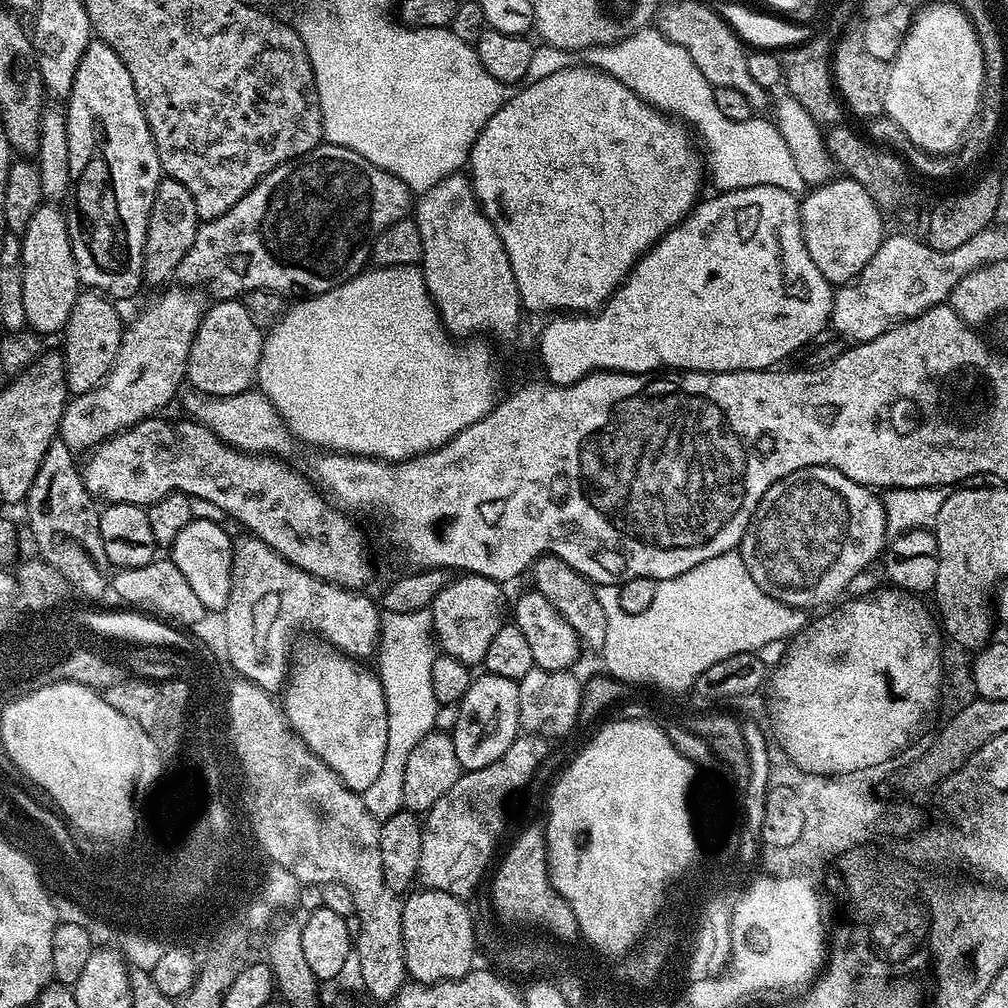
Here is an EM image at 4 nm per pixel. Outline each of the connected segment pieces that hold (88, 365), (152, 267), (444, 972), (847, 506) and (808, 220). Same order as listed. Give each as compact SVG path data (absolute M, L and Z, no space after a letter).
M84 290L77 295L76 305L64 327L64 381L73 397L94 390L108 376L118 358L120 343L126 331L125 321L120 321L120 312L109 297L95 290Z
M161 179L156 187L152 209L148 215L148 237L144 247L144 284L164 284L175 277L182 258L194 246L196 231L202 221L194 206L194 198L190 198L190 190L177 180Z
M425 887L421 891L413 891L402 904L404 961L409 977L417 984L440 984L444 980L462 978L473 971L476 956L478 960L476 928L472 925L468 904L440 889Z
M810 466L802 470L794 470L789 476L783 476L781 480L773 482L770 490L766 490L766 494L762 494L762 498L752 515L752 520L748 523L748 528L744 532L744 537L739 542L738 551L742 562L746 562L746 570L750 570L750 578L754 578L754 582L758 582L758 586L767 596L783 604L789 604L791 608L806 608L812 598L808 594L803 594L804 590L808 589L812 584L818 583L830 568L834 566L840 568L841 583L846 584L853 576L859 576L859 574L863 573L869 567L867 564L875 556L877 559L881 555L886 544L886 525L881 508L881 501L873 489L866 488L862 484L855 484L854 481L846 478L838 470L826 466Z
M845 176L839 179L813 187L799 203L803 244L815 266L833 286L855 280L886 236L883 211L866 188L857 180Z

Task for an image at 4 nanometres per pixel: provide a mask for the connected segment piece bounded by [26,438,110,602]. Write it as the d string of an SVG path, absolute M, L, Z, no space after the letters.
M53 440L50 450L46 450L46 458L42 458L42 466L38 466L38 474L34 474L34 482L28 491L26 507L26 522L35 527L40 542L38 548L43 549L48 560L56 564L72 583L83 588L89 601L96 602L109 595L110 565L102 546L101 509L86 490L77 453L66 446L64 440Z

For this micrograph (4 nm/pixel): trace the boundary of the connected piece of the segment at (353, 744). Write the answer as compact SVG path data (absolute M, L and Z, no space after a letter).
M320 647L324 648L308 648L300 657L295 657L290 683L282 692L284 715L288 718L288 725L303 738L314 754L318 754L318 758L322 758L322 762L326 762L326 766L330 766L330 770L334 770L334 774L338 774L340 781L353 792L362 794L378 778L382 758L386 755L388 711L384 691L379 679L373 673L371 676L366 669L359 668L355 659L331 647Z

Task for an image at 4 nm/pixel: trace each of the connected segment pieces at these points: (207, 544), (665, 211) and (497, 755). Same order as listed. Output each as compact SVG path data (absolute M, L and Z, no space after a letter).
M194 518L170 546L170 559L174 566L182 570L186 582L190 582L194 594L198 594L202 606L209 613L223 613L228 605L232 589L232 541L233 537L228 536L222 525L212 520Z
M577 66L558 70L558 74L550 74L550 78L525 83L520 90L517 96L509 95L506 103L498 110L498 114L494 114L490 122L486 122L486 126L472 144L472 151L468 153L466 163L469 169L472 167L472 193L476 195L477 204L494 226L498 238L502 238L502 246L514 270L514 282L520 291L521 305L532 312L555 313L557 310L571 310L576 314L588 314L599 309L619 288L636 261L696 207L701 195L699 192L702 160L701 157L700 160L696 157L695 150L688 145L687 136L673 119L642 98L638 98L638 94L622 86L622 82L618 82L613 76L607 76L605 72L598 71L597 68Z
M477 675L459 705L458 722L450 735L461 769L464 772L482 770L495 760L505 759L509 755L508 747L516 740L516 732L521 731L517 681L501 676Z

